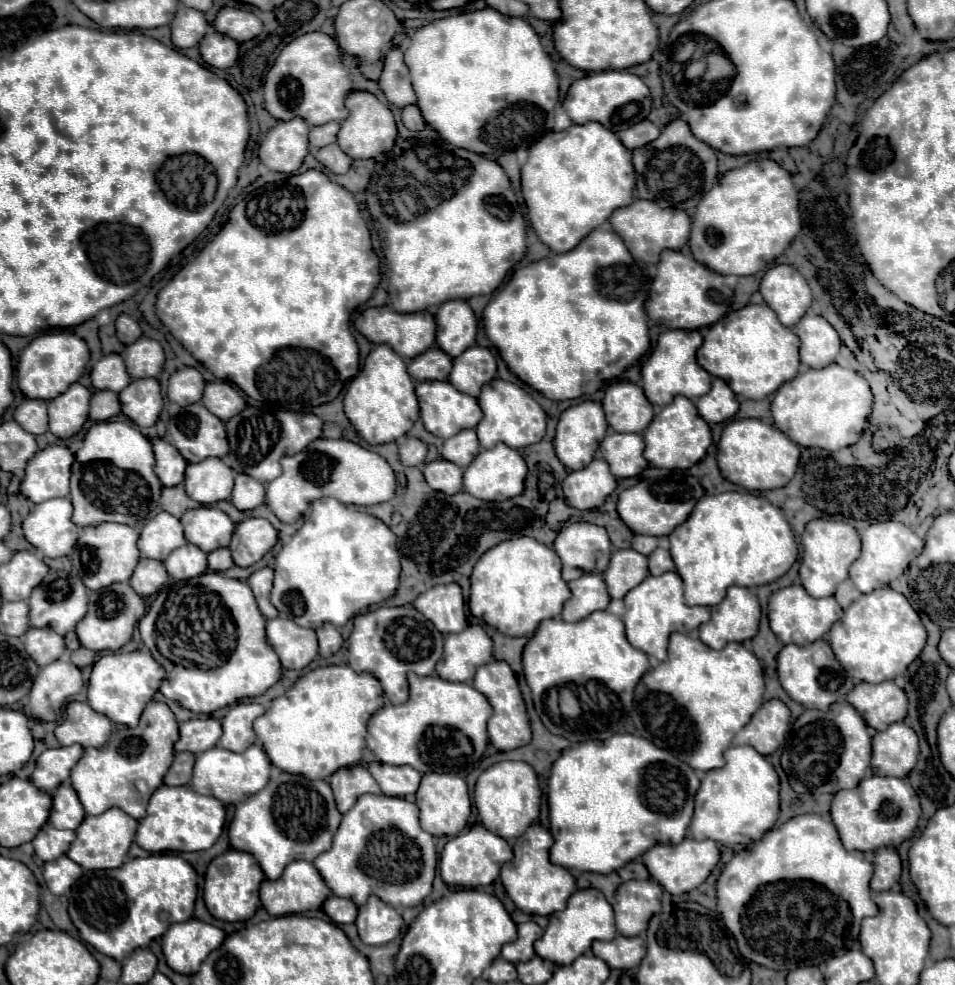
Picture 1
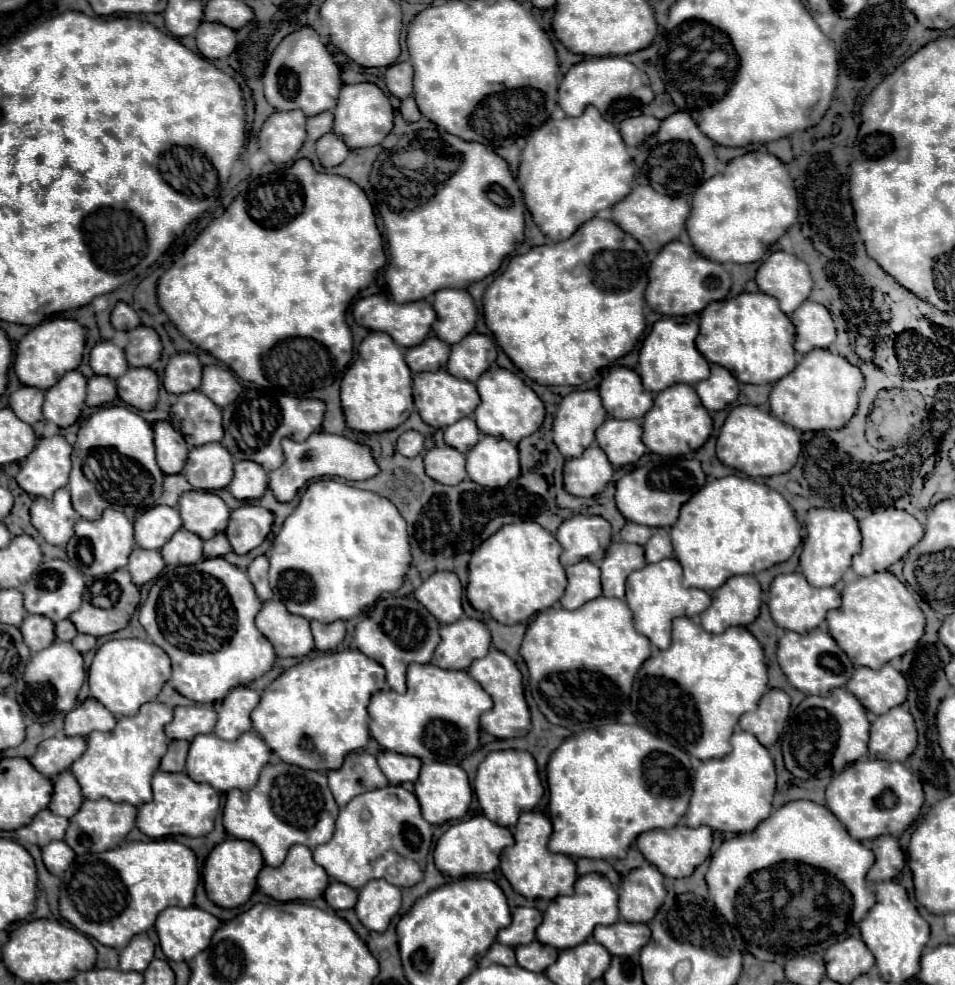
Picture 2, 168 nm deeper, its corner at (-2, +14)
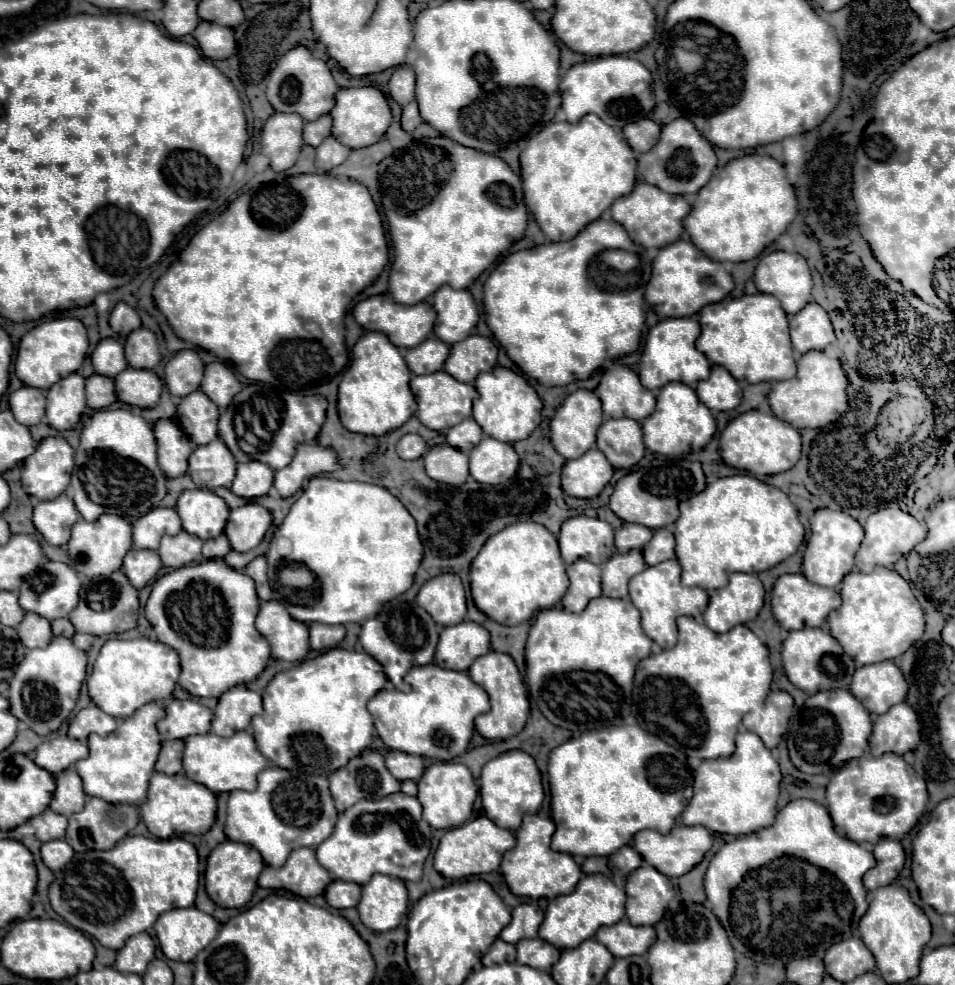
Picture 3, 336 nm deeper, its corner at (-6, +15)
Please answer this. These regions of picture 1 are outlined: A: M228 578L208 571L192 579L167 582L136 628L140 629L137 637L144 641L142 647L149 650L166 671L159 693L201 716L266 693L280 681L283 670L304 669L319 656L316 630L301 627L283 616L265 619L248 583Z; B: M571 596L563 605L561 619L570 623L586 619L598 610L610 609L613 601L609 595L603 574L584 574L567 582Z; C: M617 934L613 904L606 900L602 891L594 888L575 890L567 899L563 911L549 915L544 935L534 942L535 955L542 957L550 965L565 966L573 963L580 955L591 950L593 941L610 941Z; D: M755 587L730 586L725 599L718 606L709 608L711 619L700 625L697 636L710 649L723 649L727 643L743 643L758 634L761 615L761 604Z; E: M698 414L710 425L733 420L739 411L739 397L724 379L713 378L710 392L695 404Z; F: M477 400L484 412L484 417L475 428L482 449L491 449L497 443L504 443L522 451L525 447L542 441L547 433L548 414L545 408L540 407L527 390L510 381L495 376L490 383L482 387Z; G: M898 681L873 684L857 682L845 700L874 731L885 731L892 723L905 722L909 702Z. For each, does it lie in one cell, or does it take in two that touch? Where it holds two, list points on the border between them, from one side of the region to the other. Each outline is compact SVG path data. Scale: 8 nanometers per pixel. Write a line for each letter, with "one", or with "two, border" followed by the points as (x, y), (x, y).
A: two, border (267, 620), (265, 622), (265, 636), (277, 654), (283, 669)
B: one
C: one
D: one
E: one
F: one
G: one

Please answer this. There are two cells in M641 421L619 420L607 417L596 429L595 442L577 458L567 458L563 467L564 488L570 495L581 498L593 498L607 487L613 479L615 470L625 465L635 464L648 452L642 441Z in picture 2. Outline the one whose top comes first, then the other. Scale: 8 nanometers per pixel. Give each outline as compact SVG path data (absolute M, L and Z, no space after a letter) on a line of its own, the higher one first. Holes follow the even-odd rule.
M607 417L596 429L595 444L600 446L615 470L635 464L648 452L642 441L641 421Z
M591 444L577 458L567 458L563 467L564 488L570 495L593 498L607 487L613 479L613 468L608 456L598 444Z

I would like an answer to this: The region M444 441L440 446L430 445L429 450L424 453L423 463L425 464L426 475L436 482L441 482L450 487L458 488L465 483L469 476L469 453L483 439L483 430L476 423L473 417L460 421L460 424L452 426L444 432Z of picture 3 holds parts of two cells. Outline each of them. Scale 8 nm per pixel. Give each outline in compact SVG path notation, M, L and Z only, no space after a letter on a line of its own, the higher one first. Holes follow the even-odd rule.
M473 417L466 418L460 421L460 424L447 429L443 434L444 436L446 436L446 438L443 438L444 442L449 444L449 446L460 449L460 452L464 452L467 455L484 437L482 428Z
M441 441L440 446L430 445L424 453L426 475L436 482L458 488L469 476L469 455Z

